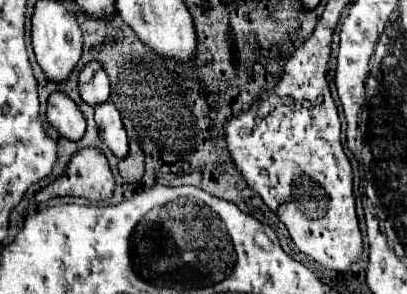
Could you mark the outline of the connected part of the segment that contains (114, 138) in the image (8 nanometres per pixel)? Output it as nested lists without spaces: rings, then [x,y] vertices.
[[[105,102],[95,108],[95,122],[99,126],[99,138],[107,148],[121,160],[129,152],[129,140],[121,122],[117,108],[111,102]]]

